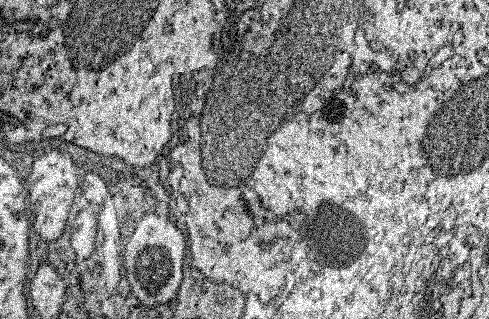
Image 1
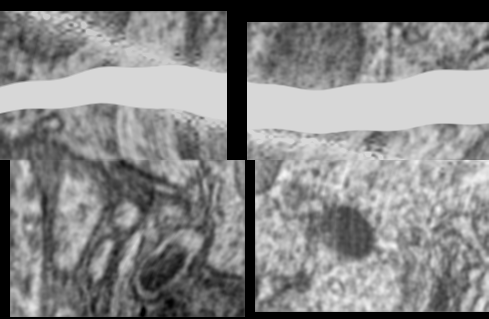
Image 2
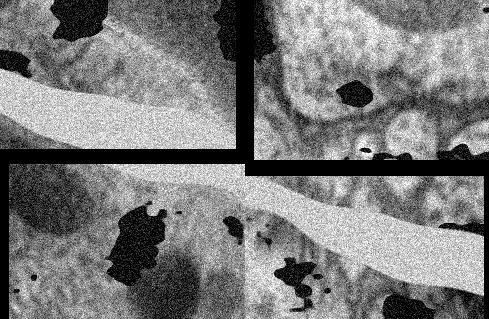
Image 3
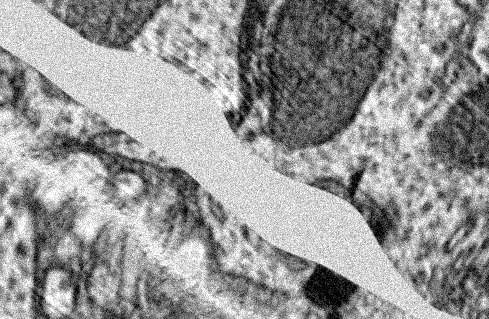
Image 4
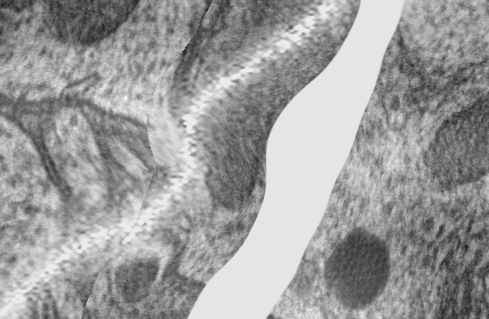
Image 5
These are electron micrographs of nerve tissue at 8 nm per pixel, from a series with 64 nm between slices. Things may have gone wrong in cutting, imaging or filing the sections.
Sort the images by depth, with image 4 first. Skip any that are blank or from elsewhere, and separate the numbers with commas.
4, 3, 5, 1, 2

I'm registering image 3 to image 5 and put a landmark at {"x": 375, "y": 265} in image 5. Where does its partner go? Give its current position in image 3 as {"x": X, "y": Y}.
{"x": 140, "y": 287}

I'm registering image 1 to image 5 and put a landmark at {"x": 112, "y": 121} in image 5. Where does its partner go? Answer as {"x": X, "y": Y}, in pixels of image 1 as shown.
{"x": 96, "y": 158}

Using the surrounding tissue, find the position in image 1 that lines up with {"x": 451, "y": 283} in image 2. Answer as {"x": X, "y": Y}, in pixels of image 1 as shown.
{"x": 438, "y": 285}

